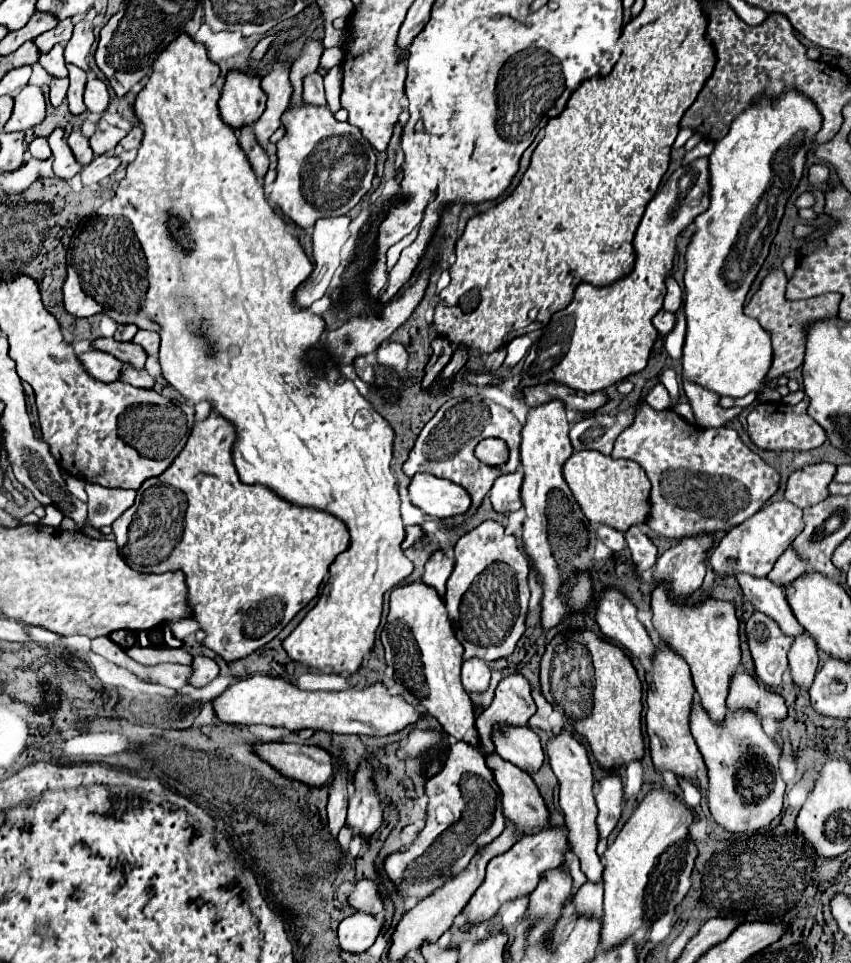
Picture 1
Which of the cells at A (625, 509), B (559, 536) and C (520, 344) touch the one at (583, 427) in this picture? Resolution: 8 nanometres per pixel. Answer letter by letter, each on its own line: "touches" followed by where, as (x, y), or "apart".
A: touches (593, 450)
B: touches (569, 439)
C: apart

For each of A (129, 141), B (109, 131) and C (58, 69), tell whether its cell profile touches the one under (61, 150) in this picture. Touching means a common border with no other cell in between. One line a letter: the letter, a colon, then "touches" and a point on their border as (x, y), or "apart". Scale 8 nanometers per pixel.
A: apart
B: apart
C: apart

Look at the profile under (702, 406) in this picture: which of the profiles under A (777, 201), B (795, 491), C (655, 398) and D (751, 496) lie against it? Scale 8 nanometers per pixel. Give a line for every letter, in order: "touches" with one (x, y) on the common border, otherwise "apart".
A: touches (703, 388)
B: apart
C: apart
D: touches (709, 428)

